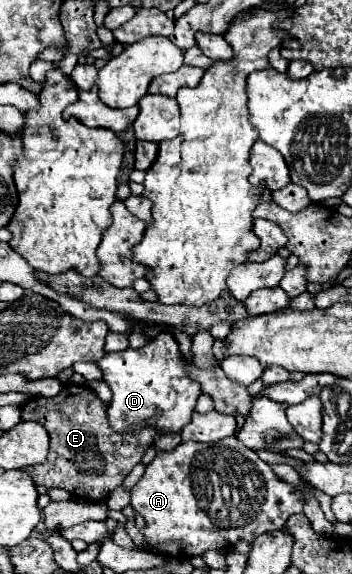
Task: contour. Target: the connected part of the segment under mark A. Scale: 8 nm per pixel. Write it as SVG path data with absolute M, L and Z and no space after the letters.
M229 436L217 444L181 442L171 452L159 452L145 468L143 478L131 490L131 506L145 518L145 526L141 528L141 534L145 536L145 552L191 558L211 548L231 548L237 540L253 542L259 534L283 528L289 516L303 512L305 498L301 498L301 492L295 486L281 482L273 474L271 466L263 462L253 450L239 444L235 436Z

